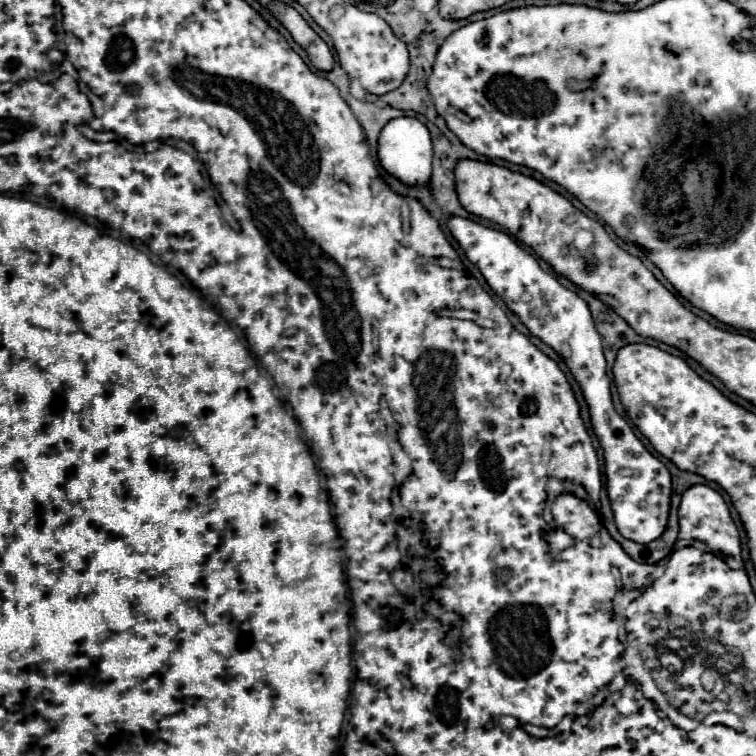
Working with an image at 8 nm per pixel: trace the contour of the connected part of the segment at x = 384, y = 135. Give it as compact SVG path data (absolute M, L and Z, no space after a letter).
M394 118L390 120L378 138L378 158L386 172L396 176L408 186L426 184L432 176L432 140L428 128L416 118Z

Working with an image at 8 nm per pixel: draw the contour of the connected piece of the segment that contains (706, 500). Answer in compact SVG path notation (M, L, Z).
M704 484L690 486L682 494L678 518L680 518L680 536L678 538L698 540L698 542L710 546L710 550L740 550L740 534L738 534L736 524L732 522L728 504L710 486L704 486Z

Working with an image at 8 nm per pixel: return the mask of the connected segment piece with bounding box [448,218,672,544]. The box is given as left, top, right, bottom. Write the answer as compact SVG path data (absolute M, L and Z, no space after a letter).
M450 218L452 236L466 252L468 260L478 266L488 286L506 302L506 306L522 320L522 324L560 354L580 384L584 400L590 410L590 424L604 450L606 488L614 512L618 532L634 542L648 544L656 540L668 522L670 510L670 472L654 458L644 444L634 436L626 420L614 410L610 396L610 378L606 374L606 360L602 340L594 328L588 304L572 290L564 288L552 274L544 272L536 258L520 248L506 232L486 228L466 218Z

